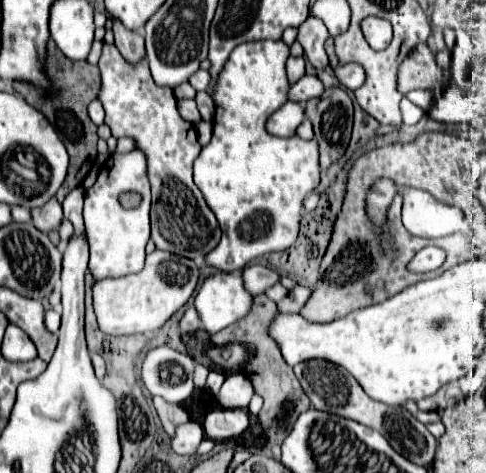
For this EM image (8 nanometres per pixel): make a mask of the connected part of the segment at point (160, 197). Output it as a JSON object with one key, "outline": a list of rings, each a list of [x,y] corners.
{"outline":[[[105,45],[99,69],[99,101],[105,107],[105,123],[111,127],[115,137],[133,137],[137,147],[143,149],[149,159],[147,175],[153,193],[151,239],[163,251],[203,261],[203,257],[219,243],[221,229],[201,191],[193,183],[193,161],[201,153],[195,127],[181,119],[173,91],[169,87],[155,85],[147,61],[129,65],[115,45]]]}

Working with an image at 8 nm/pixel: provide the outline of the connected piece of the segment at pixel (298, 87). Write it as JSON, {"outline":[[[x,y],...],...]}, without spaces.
{"outline":[[[305,75],[305,77],[301,77],[295,85],[291,85],[289,101],[307,103],[309,99],[321,97],[323,91],[325,91],[325,85],[323,85],[323,81],[321,81],[317,75]]]}

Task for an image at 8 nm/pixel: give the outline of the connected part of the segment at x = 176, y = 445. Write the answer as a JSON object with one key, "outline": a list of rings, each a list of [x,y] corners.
{"outline":[[[189,421],[181,427],[177,427],[177,433],[175,433],[171,445],[173,445],[173,451],[179,455],[195,455],[197,447],[201,445],[203,439],[205,439],[203,427],[195,421]]]}

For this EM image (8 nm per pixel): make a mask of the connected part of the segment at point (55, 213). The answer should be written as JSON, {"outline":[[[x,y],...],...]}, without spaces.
{"outline":[[[51,199],[49,203],[45,203],[41,209],[33,209],[33,225],[45,233],[49,231],[57,231],[61,221],[63,221],[63,209],[57,203],[57,199]]]}

